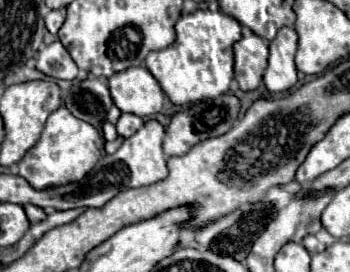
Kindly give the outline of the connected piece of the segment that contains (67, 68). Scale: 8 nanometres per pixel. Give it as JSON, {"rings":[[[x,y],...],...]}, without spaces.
{"rings":[[[56,40],[50,46],[44,46],[38,56],[36,56],[36,68],[40,72],[44,72],[46,76],[52,78],[64,78],[64,80],[74,80],[80,70],[74,64],[74,60],[70,58],[68,50]]]}

